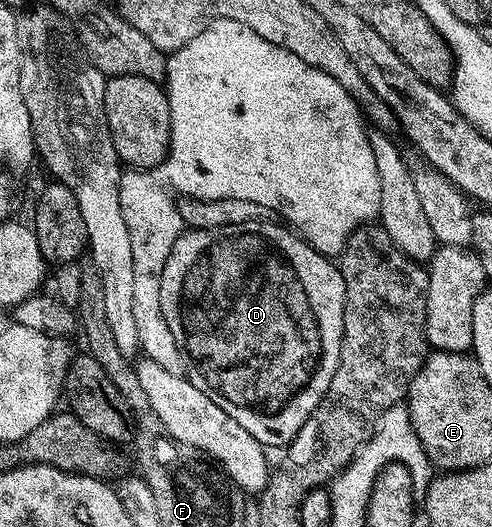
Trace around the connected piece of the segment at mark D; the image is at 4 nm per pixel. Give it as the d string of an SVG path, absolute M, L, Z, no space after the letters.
M253 221L252 223L236 223L228 227L212 227L211 229L187 228L176 239L168 259L164 263L164 271L160 275L160 311L164 311L164 319L168 323L168 331L178 340L180 355L184 359L185 377L192 383L192 387L200 387L212 403L216 403L252 439L256 439L264 447L279 445L285 447L290 444L292 438L298 434L300 427L316 411L320 399L328 391L328 383L332 383L332 375L336 375L338 356L342 346L342 328L344 327L344 299L346 288L342 278L342 270L331 258L325 257L320 251L316 251L310 242L305 241L293 228L272 221Z

